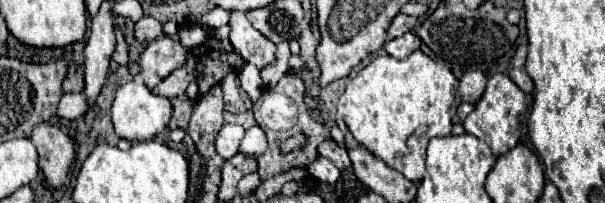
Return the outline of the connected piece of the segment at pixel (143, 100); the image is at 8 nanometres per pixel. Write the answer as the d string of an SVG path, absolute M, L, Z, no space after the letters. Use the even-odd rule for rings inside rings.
M129 81L129 83L125 83L125 85L121 85L117 89L111 113L113 113L115 133L121 139L127 139L127 141L147 141L147 139L153 139L159 131L163 131L169 125L169 119L171 119L171 113L173 113L173 105L171 105L171 101L167 97L153 95L145 87L145 83Z

